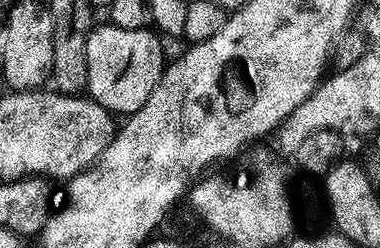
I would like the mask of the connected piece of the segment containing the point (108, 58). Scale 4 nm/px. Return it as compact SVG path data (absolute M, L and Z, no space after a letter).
M108 22L102 24L102 28L101 25L94 27L87 38L88 95L95 103L103 105L111 113L135 113L139 110L139 106L143 106L143 102L147 102L147 98L151 98L151 90L155 90L159 78L165 73L167 55L165 56L165 48L161 45L162 37L149 28L123 30L119 26Z

